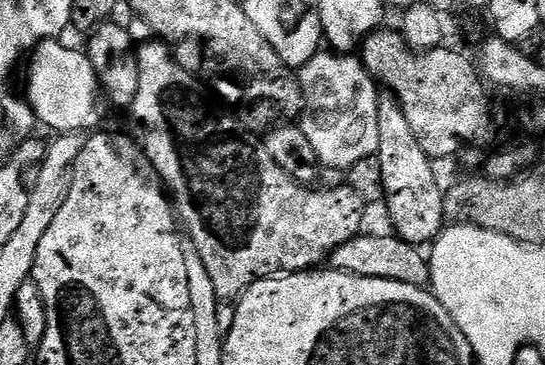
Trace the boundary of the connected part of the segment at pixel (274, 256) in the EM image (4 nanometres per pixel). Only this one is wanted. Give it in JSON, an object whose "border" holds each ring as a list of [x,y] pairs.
{"border":[[[141,42],[136,48],[138,97],[130,108],[131,134],[138,137],[144,156],[160,174],[160,182],[170,192],[175,214],[187,238],[210,273],[217,293],[218,329],[227,333],[234,325],[236,302],[247,287],[285,273],[311,271],[319,268],[323,259],[324,262],[331,260],[340,245],[346,245],[346,241],[361,234],[366,204],[347,185],[332,187],[329,191],[312,191],[316,189],[295,183],[285,171],[278,169],[259,134],[249,130],[223,106],[211,107],[208,104],[209,88],[176,62],[176,56],[167,43],[152,42],[156,43]]]}

